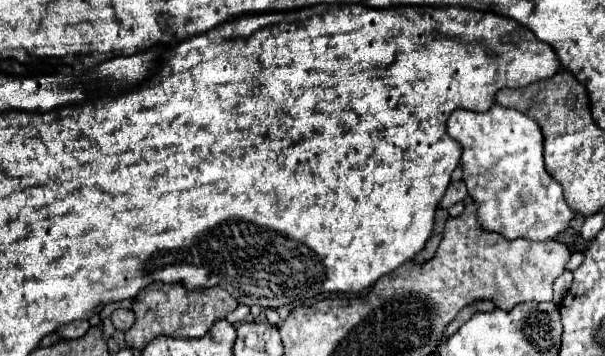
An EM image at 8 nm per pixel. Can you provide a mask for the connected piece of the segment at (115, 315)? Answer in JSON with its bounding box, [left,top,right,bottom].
[110,308,134,332]

